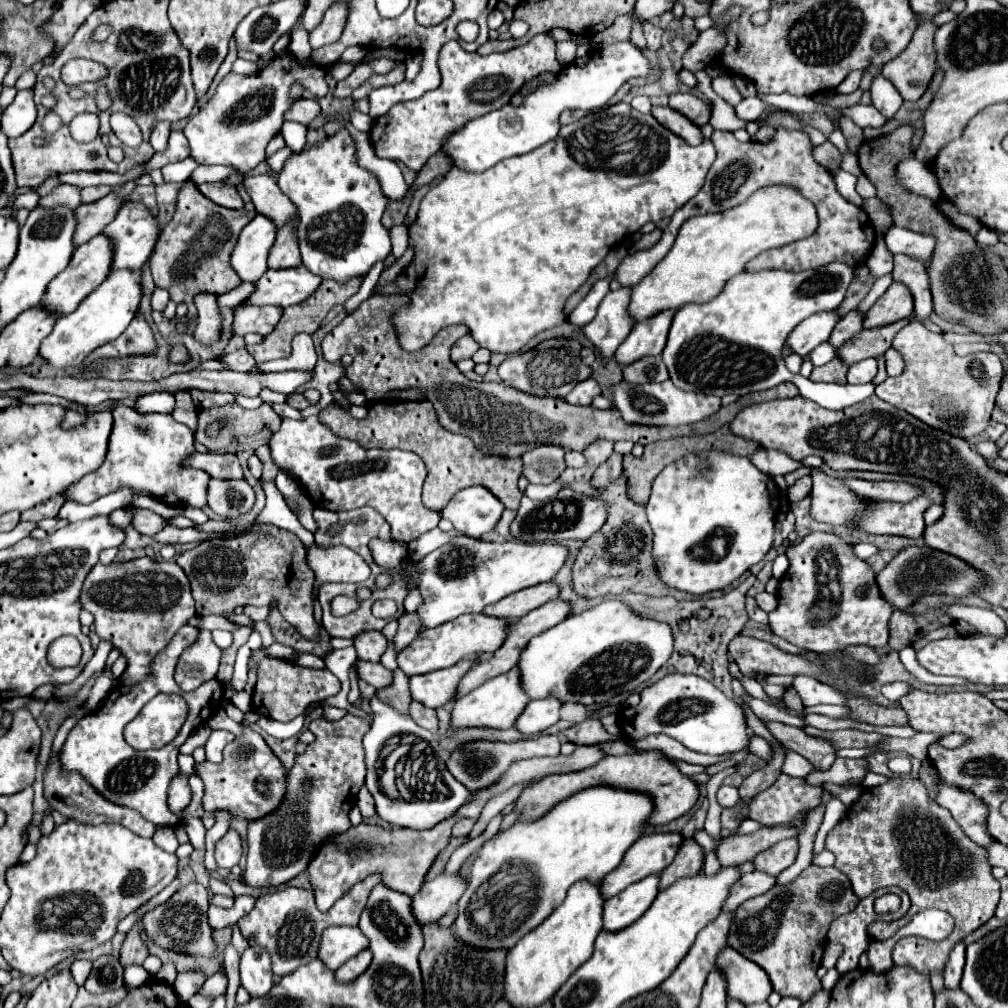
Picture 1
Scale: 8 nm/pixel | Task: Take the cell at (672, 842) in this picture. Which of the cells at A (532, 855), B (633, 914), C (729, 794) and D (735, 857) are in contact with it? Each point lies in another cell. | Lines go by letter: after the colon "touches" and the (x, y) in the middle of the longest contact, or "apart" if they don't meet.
A: touches (623, 856)
B: touches (630, 885)
C: apart
D: apart

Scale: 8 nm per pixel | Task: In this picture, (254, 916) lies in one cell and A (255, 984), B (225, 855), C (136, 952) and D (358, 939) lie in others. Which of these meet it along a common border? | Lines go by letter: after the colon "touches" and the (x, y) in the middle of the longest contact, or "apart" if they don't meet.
A: touches (267, 951)
B: apart
C: apart
D: touches (328, 927)

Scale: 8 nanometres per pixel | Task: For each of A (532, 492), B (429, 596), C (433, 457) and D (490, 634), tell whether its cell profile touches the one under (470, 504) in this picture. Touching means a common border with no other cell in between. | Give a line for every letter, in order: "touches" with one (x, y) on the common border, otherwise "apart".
A: apart
B: touches (471, 537)
C: touches (475, 485)
D: apart

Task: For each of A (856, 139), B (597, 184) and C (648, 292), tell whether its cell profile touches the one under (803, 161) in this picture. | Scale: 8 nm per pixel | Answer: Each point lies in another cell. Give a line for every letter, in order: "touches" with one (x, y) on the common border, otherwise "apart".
A: apart
B: touches (704, 177)
C: touches (734, 207)

